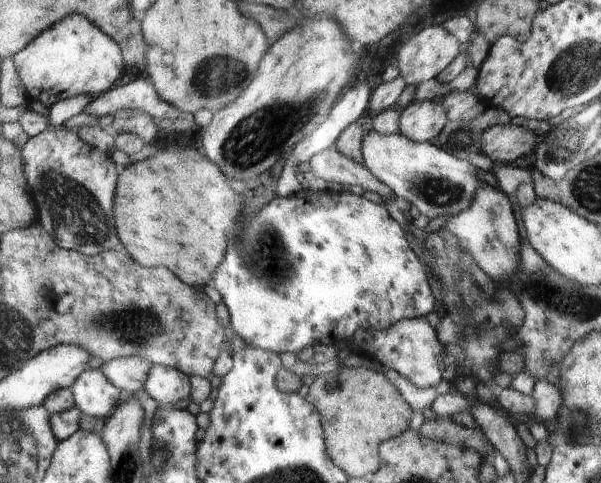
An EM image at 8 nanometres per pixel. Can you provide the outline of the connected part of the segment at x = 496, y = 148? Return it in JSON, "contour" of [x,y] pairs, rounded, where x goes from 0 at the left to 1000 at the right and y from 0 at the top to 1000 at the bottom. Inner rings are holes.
{"contour":[[[830,255],[802,284],[802,313],[822,337],[852,340],[862,325],[890,311],[900,284],[887,269],[855,257]]]}

